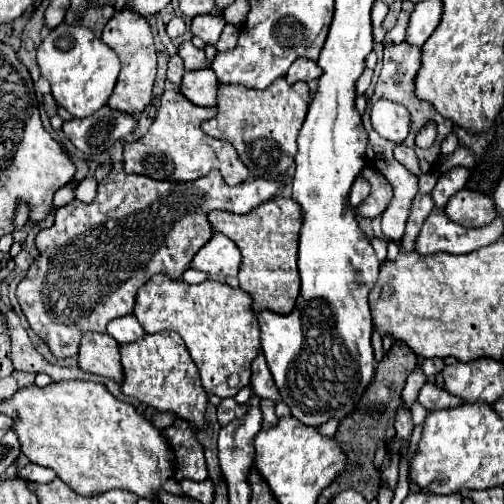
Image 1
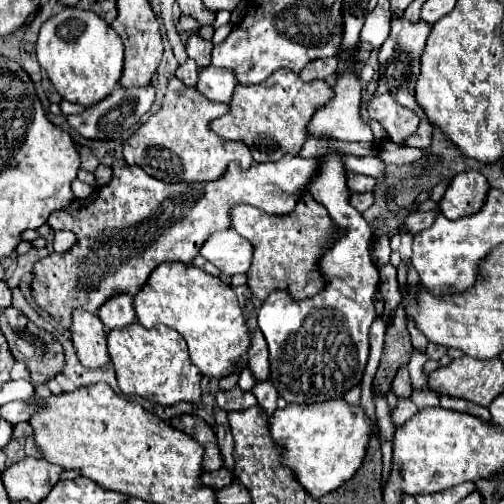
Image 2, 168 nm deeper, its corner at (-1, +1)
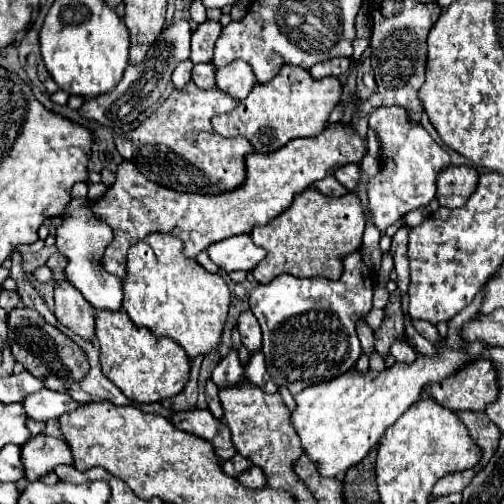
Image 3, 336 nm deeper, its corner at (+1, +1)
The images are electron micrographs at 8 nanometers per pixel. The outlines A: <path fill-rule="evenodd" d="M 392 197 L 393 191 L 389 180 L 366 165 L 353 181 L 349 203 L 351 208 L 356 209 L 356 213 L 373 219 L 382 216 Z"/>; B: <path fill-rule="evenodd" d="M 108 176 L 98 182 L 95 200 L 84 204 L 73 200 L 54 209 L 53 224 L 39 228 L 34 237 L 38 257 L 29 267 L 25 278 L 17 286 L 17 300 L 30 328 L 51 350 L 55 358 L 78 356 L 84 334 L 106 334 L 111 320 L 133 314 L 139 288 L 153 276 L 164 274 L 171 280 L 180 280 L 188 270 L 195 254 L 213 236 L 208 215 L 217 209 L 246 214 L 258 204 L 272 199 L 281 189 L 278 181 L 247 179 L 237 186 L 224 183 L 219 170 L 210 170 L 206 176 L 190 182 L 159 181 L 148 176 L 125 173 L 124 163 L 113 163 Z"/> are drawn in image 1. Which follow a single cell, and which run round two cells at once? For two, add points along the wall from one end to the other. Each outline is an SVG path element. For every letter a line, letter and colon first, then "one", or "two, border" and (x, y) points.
A: two, border (358, 177), (361, 176), (368, 183), (370, 191), (356, 209)
B: one

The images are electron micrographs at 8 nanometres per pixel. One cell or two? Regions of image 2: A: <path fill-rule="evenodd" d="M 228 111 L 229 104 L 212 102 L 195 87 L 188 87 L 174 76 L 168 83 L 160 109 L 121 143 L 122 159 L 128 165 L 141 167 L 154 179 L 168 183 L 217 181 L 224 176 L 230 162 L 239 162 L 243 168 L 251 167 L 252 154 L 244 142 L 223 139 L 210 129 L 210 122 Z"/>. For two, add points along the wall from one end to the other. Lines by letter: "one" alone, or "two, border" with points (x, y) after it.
A: one

